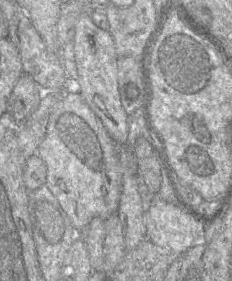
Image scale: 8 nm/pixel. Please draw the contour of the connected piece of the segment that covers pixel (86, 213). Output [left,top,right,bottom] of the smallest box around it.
[37,93,122,234]

